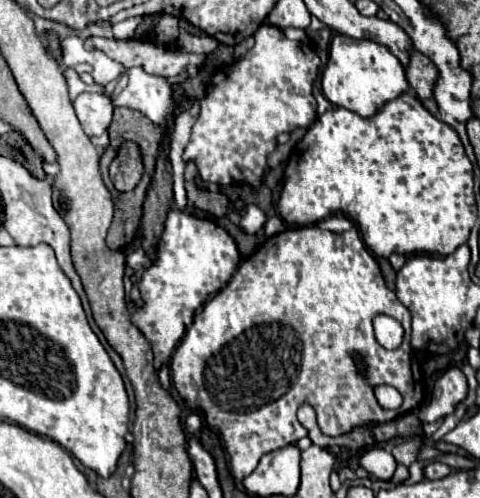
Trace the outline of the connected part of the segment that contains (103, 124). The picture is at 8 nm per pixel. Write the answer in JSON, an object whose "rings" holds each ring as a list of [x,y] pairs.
{"rings":[[[85,92],[73,102],[73,106],[87,136],[101,136],[109,128],[113,116],[113,104],[107,96]]]}

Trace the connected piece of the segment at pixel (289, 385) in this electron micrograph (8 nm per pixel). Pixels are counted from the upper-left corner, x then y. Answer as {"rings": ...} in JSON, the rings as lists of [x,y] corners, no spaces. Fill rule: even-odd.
{"rings":[[[303,226],[303,228],[287,228],[279,234],[275,234],[271,240],[267,240],[257,252],[253,252],[253,258],[249,256],[235,272],[235,276],[231,278],[231,282],[225,286],[225,290],[221,290],[213,300],[209,300],[201,314],[195,314],[195,320],[193,320],[193,326],[187,330],[187,334],[183,336],[183,340],[179,342],[179,346],[175,348],[173,356],[171,356],[171,374],[173,374],[173,384],[179,392],[179,396],[187,402],[187,406],[191,410],[201,410],[205,414],[205,420],[211,428],[219,430],[219,434],[223,436],[225,444],[227,444],[227,452],[229,452],[229,462],[231,462],[231,470],[233,470],[233,476],[237,480],[243,480],[245,476],[249,476],[263,454],[267,452],[273,452],[273,450],[279,450],[287,444],[295,444],[299,438],[307,436],[307,430],[299,424],[297,420],[297,408],[301,404],[311,404],[315,408],[319,416],[319,422],[321,422],[321,432],[327,434],[327,436],[341,436],[341,434],[347,434],[351,432],[353,428],[365,424],[365,422],[389,422],[389,420],[395,420],[397,416],[403,416],[405,412],[411,412],[415,410],[419,404],[421,404],[421,398],[423,398],[423,392],[419,386],[415,386],[415,378],[413,378],[413,372],[422,372],[421,365],[419,364],[414,351],[409,346],[409,334],[411,334],[411,316],[409,316],[409,310],[397,300],[395,292],[391,292],[383,280],[383,274],[375,262],[375,258],[365,250],[365,244],[357,232],[357,228],[353,226],[351,230],[343,232],[343,234],[331,234],[331,232],[323,232],[319,226]],[[377,314],[389,314],[393,318],[397,318],[403,328],[405,328],[405,338],[403,338],[403,344],[401,348],[397,350],[385,350],[383,346],[379,346],[379,342],[375,340],[375,334],[373,334],[373,318]],[[357,350],[361,352],[367,360],[369,360],[369,380],[365,380],[361,374],[357,374],[355,370],[355,362],[351,360],[351,352]],[[379,384],[391,384],[395,386],[401,396],[403,396],[403,404],[397,408],[397,410],[385,410],[379,406],[375,394],[373,394],[373,388],[379,386]]]}

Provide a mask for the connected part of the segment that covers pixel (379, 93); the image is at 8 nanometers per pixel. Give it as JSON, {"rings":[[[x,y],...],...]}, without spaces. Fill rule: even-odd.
{"rings":[[[337,34],[329,44],[329,60],[323,70],[321,88],[331,104],[353,110],[359,116],[375,114],[387,100],[393,100],[409,90],[403,88],[401,62],[385,46],[371,40],[355,40],[341,34]]]}

